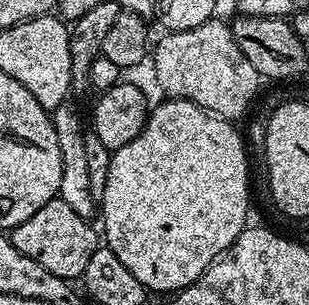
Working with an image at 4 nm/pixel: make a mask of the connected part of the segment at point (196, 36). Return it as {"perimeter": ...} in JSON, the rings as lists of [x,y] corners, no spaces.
{"perimeter":[[[212,19],[189,31],[164,32],[159,42],[154,42],[155,81],[168,98],[191,101],[207,113],[214,113],[224,121],[234,122],[251,105],[259,89],[259,72],[241,55],[241,47],[231,34],[231,26],[225,20]]]}

